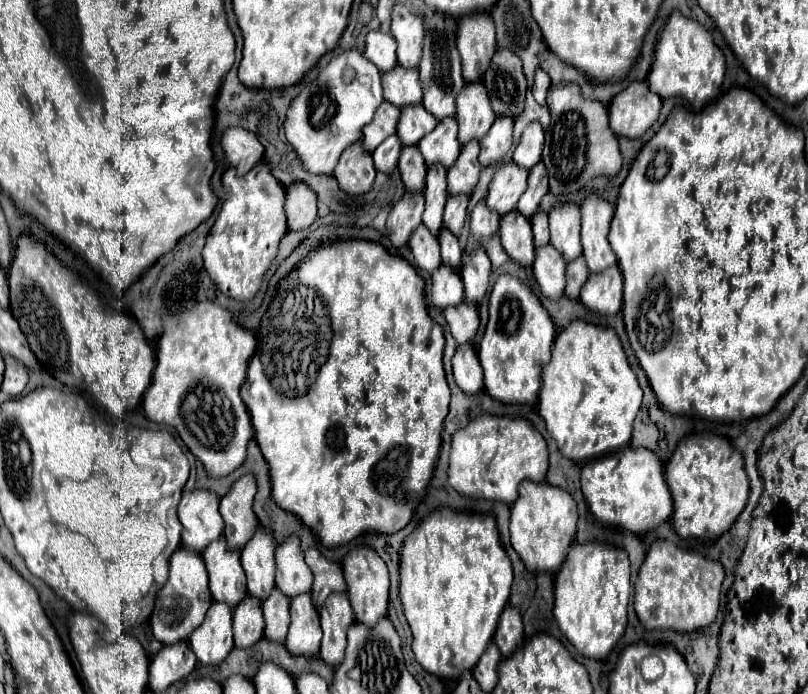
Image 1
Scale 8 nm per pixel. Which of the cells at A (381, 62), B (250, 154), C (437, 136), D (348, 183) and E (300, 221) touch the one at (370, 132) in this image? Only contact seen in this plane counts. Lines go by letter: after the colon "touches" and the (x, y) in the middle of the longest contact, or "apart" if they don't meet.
A: apart
B: apart
C: apart
D: touches (363, 149)
E: apart

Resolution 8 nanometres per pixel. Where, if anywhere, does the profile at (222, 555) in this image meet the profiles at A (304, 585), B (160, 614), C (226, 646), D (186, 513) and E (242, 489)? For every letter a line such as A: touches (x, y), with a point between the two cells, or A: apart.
A: apart
B: touches (208, 576)
C: touches (224, 602)
D: touches (211, 542)
E: touches (226, 545)

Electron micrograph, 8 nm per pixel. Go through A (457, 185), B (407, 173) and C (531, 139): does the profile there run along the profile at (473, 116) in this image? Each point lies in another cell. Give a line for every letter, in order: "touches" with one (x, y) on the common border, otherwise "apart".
A: touches (470, 141)
B: apart
C: apart

